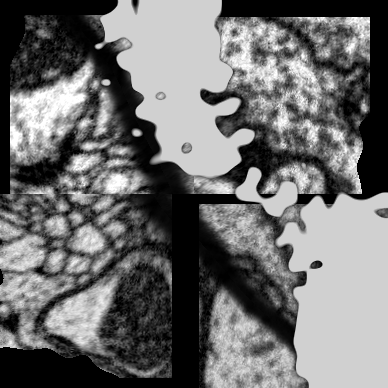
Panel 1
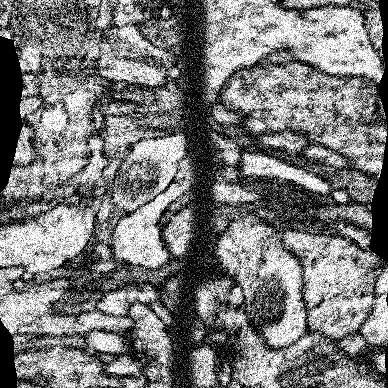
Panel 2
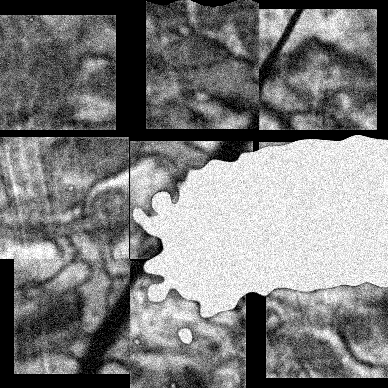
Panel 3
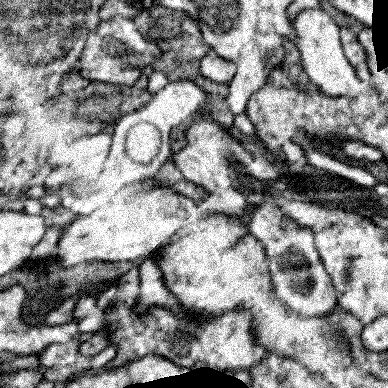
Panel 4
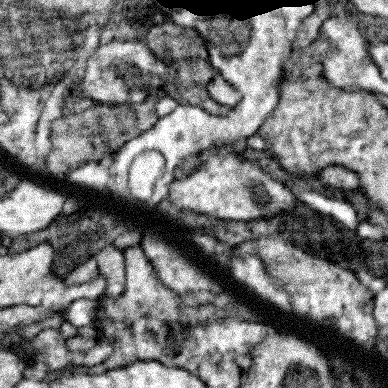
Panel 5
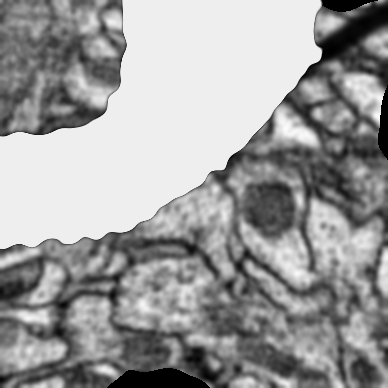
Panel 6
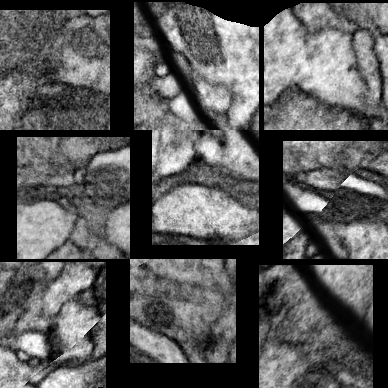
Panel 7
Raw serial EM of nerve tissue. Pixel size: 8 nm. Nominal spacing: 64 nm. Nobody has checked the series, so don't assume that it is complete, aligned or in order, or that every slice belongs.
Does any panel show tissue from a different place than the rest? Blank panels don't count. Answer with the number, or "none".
1

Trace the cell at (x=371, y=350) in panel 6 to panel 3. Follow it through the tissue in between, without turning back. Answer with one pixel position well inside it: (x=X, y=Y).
(x=356, y=306)

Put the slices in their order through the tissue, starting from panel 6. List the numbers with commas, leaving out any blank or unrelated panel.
6, 3, 7, 2, 4, 5

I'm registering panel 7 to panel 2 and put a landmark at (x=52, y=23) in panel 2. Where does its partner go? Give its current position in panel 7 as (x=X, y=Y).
(x=17, y=22)

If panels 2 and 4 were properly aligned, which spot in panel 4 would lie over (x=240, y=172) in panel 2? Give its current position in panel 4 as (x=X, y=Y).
(x=296, y=162)

